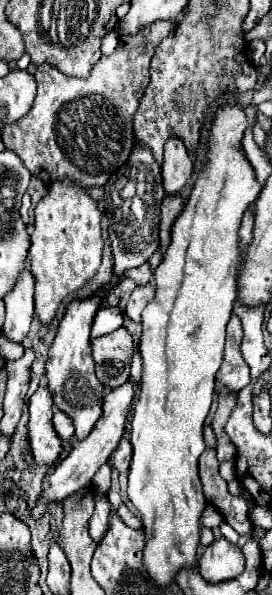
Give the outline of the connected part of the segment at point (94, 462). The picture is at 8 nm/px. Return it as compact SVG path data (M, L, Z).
M127 382L127 384L123 384L123 386L115 388L115 390L111 390L111 392L105 396L105 400L103 400L103 414L101 414L101 418L97 420L97 424L93 426L93 432L91 432L85 440L73 442L71 454L69 454L65 460L61 460L59 466L57 466L51 474L45 476L45 480L43 480L43 496L41 496L41 500L37 502L37 508L33 508L33 516L37 516L37 518L43 516L49 502L61 502L63 498L67 498L67 496L71 496L73 492L77 492L77 490L81 490L81 488L85 488L85 486L91 484L91 478L93 478L93 474L97 472L97 468L107 462L109 454L117 448L117 444L119 444L119 440L121 440L123 422L125 422L127 408L129 408L133 396L135 396L135 388L133 388L131 382Z

